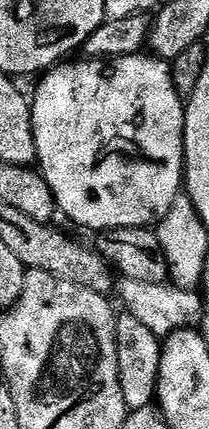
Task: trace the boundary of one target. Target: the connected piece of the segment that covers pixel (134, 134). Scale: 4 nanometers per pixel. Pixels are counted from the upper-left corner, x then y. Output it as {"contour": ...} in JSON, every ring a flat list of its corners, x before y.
{"contour":[[139,53,137,55,115,55,109,61,102,57,82,57,79,63,62,63,59,67,54,67,42,80,38,83,38,88,34,91,34,99,30,103,30,120,32,121,32,129,34,130,34,144,36,145,36,153,38,154,36,163,40,168,40,174,46,178,46,184,52,189,54,194,54,202,57,210,62,211,75,223,78,227,87,227,93,233,101,233,103,231,117,231,120,227,132,227,135,229,146,229,146,226,157,224,168,213,168,209,177,201,180,192,184,187,184,160,186,157,186,142,184,141,184,129,186,128,186,108,184,106,183,96,178,96,178,87,174,84,174,75,170,72,171,64,167,60,153,53]]}

